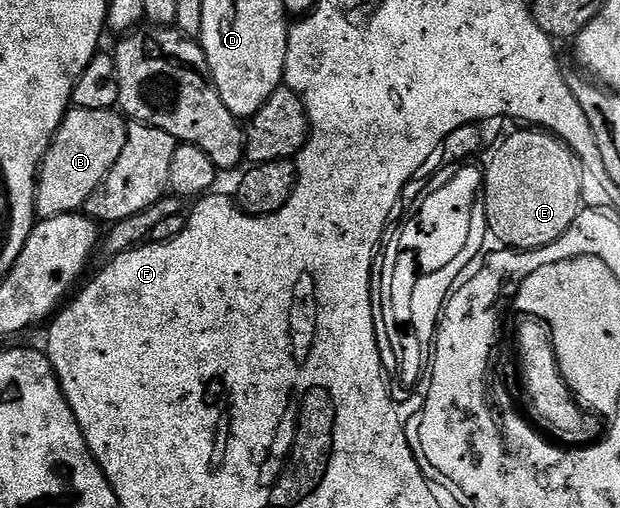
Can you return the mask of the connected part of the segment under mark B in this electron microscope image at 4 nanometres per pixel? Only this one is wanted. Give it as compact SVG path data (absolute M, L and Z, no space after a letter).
M70 107L49 143L47 154L41 159L41 170L37 174L38 217L80 213L95 186L107 178L111 166L115 166L115 161L119 159L119 153L127 142L128 129L126 117L120 111Z

